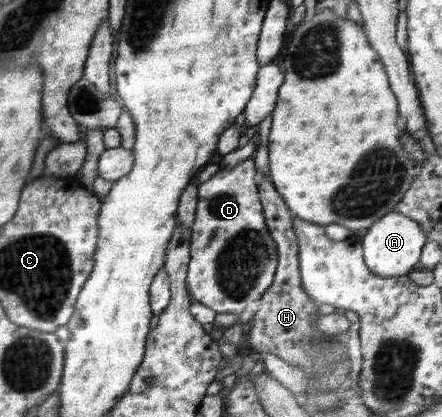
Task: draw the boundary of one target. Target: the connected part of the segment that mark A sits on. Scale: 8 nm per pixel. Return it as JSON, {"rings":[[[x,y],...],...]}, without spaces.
{"rings":[[[389,212],[368,228],[362,237],[364,246],[364,262],[372,273],[383,277],[407,275],[419,262],[421,250],[424,250],[425,236],[419,230],[419,223],[412,217],[400,212]]]}

